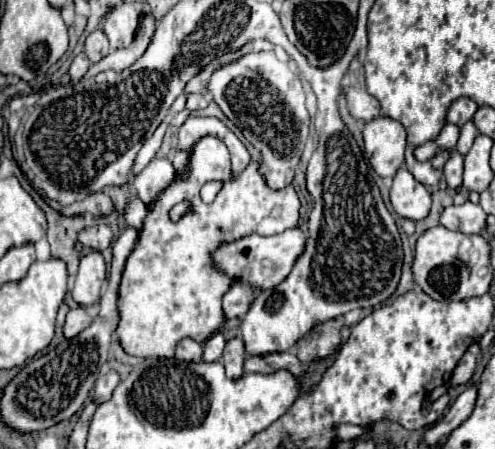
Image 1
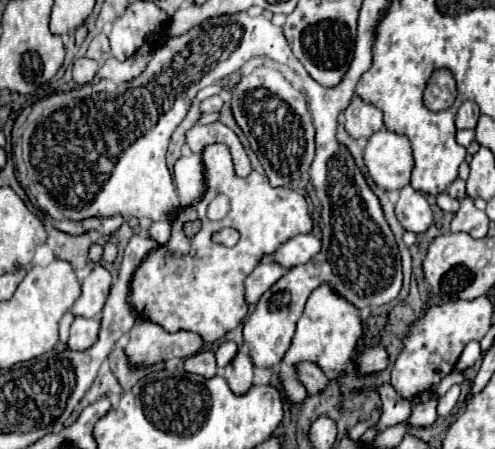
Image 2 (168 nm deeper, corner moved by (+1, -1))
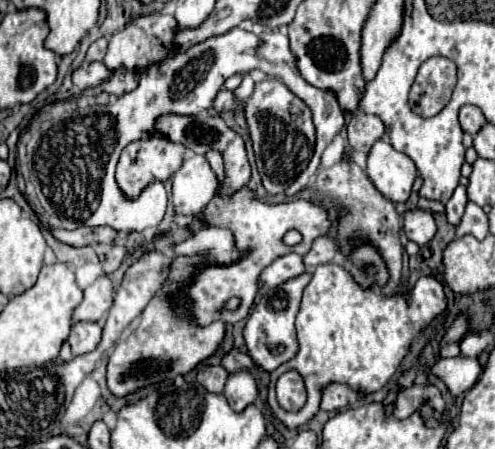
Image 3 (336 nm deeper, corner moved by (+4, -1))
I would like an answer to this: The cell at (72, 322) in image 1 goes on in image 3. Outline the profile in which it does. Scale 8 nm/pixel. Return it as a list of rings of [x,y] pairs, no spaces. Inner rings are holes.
[[[74,322],[68,336],[72,354],[80,356],[80,354],[92,352],[100,342],[100,334],[102,334],[102,328],[98,322]]]

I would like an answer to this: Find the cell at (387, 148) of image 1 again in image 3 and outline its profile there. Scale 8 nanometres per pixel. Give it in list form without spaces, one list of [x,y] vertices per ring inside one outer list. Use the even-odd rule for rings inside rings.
[[[380,138],[370,148],[366,174],[376,190],[392,202],[406,202],[418,176],[412,158],[394,150],[386,138]]]

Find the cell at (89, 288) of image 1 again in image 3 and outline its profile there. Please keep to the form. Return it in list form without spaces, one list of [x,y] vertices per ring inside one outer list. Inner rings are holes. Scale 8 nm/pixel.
[[[102,274],[94,284],[84,290],[84,300],[74,308],[74,320],[92,320],[98,322],[112,306],[114,288],[106,274]]]

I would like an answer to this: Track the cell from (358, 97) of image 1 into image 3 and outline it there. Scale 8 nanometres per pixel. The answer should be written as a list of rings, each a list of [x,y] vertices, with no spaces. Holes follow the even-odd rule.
[[[356,110],[352,114],[352,120],[346,128],[348,128],[348,142],[350,142],[352,150],[360,150],[364,154],[368,154],[370,146],[384,136],[382,120],[374,114],[366,114],[362,110]]]

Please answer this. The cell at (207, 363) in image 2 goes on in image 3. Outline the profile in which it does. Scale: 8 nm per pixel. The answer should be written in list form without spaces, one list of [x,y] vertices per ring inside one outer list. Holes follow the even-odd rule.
[[[202,366],[202,370],[196,374],[196,380],[210,392],[222,392],[228,372],[222,366]]]

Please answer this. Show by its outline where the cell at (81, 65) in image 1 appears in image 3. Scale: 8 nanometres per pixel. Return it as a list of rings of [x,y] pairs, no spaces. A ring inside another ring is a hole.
[[[84,62],[80,68],[76,68],[72,72],[72,82],[84,90],[90,86],[98,86],[102,80],[106,80],[110,76],[110,70],[102,64],[102,62]]]

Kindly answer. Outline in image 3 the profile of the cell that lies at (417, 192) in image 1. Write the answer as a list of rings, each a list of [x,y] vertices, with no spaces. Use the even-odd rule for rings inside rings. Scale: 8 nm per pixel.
[[[420,208],[406,210],[404,212],[404,232],[406,232],[408,240],[416,242],[418,246],[428,244],[436,234],[436,224],[434,224],[432,212],[420,210]]]

